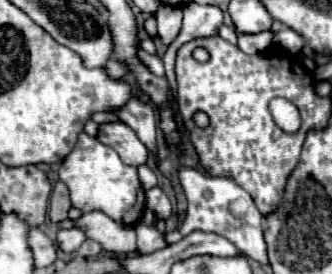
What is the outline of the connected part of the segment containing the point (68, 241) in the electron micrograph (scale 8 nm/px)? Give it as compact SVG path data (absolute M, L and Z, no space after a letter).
M71 228L71 230L59 230L57 232L57 248L63 252L75 252L83 242L85 242L85 234L79 228Z

